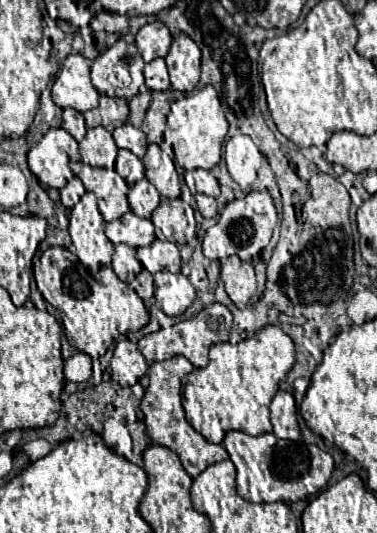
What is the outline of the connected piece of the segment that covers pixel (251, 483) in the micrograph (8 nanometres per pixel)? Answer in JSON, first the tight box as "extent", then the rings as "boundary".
{"extent":[223,431,333,503],"boundary":[[[229,431],[223,439],[223,447],[237,469],[237,493],[253,503],[299,501],[325,489],[333,473],[333,457],[329,453],[303,441],[279,439],[273,433],[251,437],[243,431]]]}

